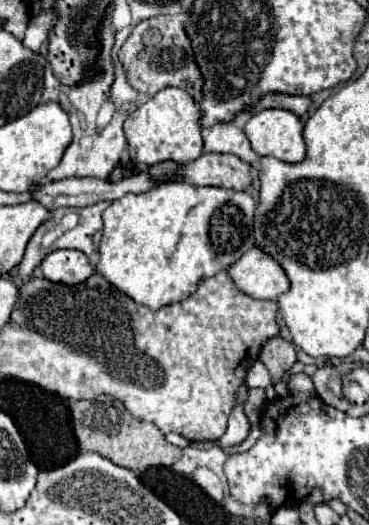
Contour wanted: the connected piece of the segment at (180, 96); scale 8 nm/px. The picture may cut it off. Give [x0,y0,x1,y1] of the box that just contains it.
[124,87,204,167]

